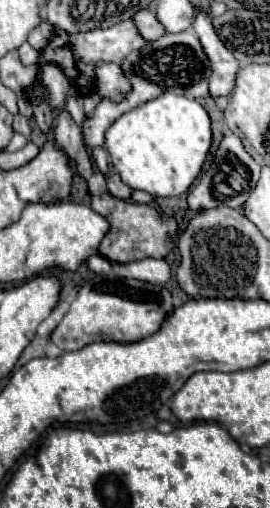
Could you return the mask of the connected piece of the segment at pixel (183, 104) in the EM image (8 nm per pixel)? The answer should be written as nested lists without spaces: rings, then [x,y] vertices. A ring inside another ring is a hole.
[[[163,93],[161,97],[123,113],[105,133],[105,149],[111,153],[111,163],[117,169],[117,173],[121,175],[121,179],[131,189],[147,191],[153,197],[183,195],[193,185],[197,175],[201,173],[201,167],[209,153],[211,141],[213,141],[211,121],[209,121],[209,115],[203,109],[203,105],[191,97],[171,95],[171,93]]]

